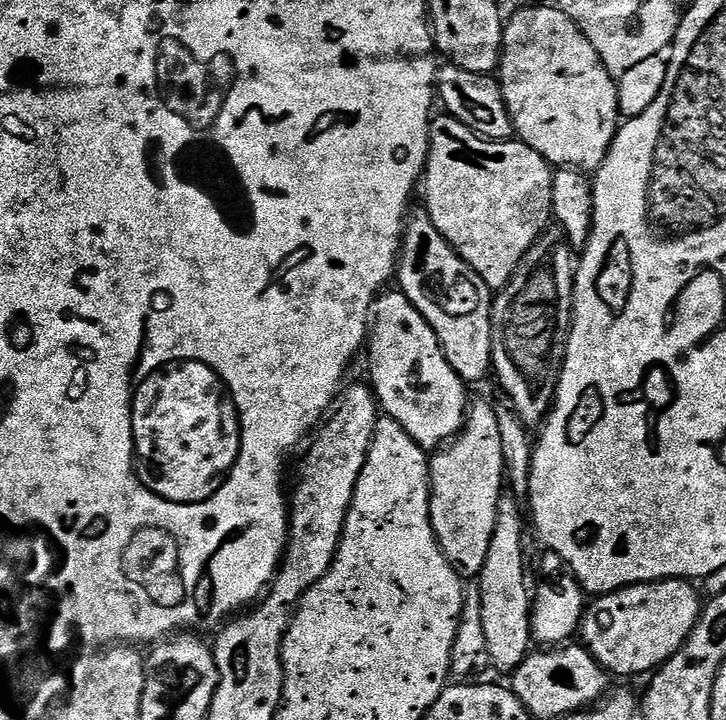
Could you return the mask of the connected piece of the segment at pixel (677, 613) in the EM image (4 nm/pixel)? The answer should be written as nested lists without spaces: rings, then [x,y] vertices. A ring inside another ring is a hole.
[[[655,580],[649,584],[632,584],[628,588],[620,588],[617,592],[608,592],[591,601],[584,613],[584,619],[578,629],[585,648],[593,658],[607,668],[613,677],[640,676],[643,672],[655,673],[660,665],[672,659],[688,640],[688,635],[700,621],[702,599],[696,593],[697,585],[687,580]]]

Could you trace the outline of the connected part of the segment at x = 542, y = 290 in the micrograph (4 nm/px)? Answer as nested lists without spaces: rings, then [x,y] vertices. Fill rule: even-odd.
[[[559,230],[545,231],[543,236],[536,240],[536,244],[524,256],[524,260],[518,266],[518,270],[512,275],[512,281],[505,288],[499,289],[495,293],[492,301],[492,368],[500,378],[500,384],[504,387],[507,399],[510,401],[517,414],[523,418],[525,424],[529,426],[539,425],[552,410],[552,405],[556,398],[556,387],[560,381],[560,370],[564,367],[564,355],[568,345],[568,332],[572,329],[572,285],[574,283],[574,249],[569,244],[563,232]]]

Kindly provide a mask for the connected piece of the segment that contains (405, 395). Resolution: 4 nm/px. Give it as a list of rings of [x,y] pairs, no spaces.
[[[399,290],[377,296],[370,316],[370,382],[383,415],[398,422],[425,450],[436,450],[455,440],[464,431],[470,399],[465,381],[450,366],[426,318]]]

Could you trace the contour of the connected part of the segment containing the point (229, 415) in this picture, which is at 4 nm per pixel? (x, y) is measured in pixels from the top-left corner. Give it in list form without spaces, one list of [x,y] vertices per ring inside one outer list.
[[[197,354],[192,357],[172,355],[169,360],[155,363],[130,382],[132,397],[129,435],[129,465],[132,474],[150,490],[166,492],[166,498],[178,500],[216,500],[220,492],[240,468],[245,457],[245,420],[234,382],[223,376],[215,364],[203,361]]]

